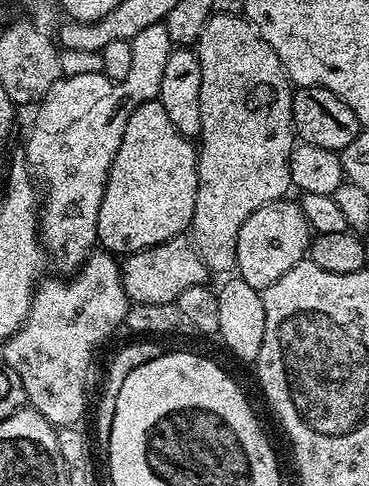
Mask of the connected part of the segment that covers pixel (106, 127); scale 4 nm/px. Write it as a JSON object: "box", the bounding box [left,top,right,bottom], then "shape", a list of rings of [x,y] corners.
{"box":[24,22,174,276],"shape":[[[163,22],[158,24],[150,24],[150,28],[138,32],[138,36],[134,36],[131,40],[132,51],[134,52],[134,61],[130,68],[130,73],[126,75],[126,80],[114,82],[103,74],[87,74],[86,76],[64,76],[53,84],[47,94],[39,100],[35,107],[36,119],[32,122],[32,127],[28,130],[28,143],[24,146],[24,154],[32,161],[31,169],[38,175],[39,181],[44,181],[42,190],[42,205],[38,211],[38,229],[40,232],[40,245],[44,247],[45,255],[50,256],[50,262],[57,266],[59,273],[64,276],[71,276],[88,261],[89,254],[93,253],[94,247],[97,245],[96,229],[98,228],[98,208],[102,208],[102,196],[106,188],[106,180],[110,176],[110,168],[114,164],[114,156],[118,156],[118,144],[122,144],[122,132],[126,128],[126,120],[130,120],[130,112],[134,112],[134,108],[141,106],[143,102],[155,102],[160,97],[160,89],[162,88],[162,72],[166,69],[166,60],[170,60],[174,43],[170,40],[170,32],[165,28]]]}

